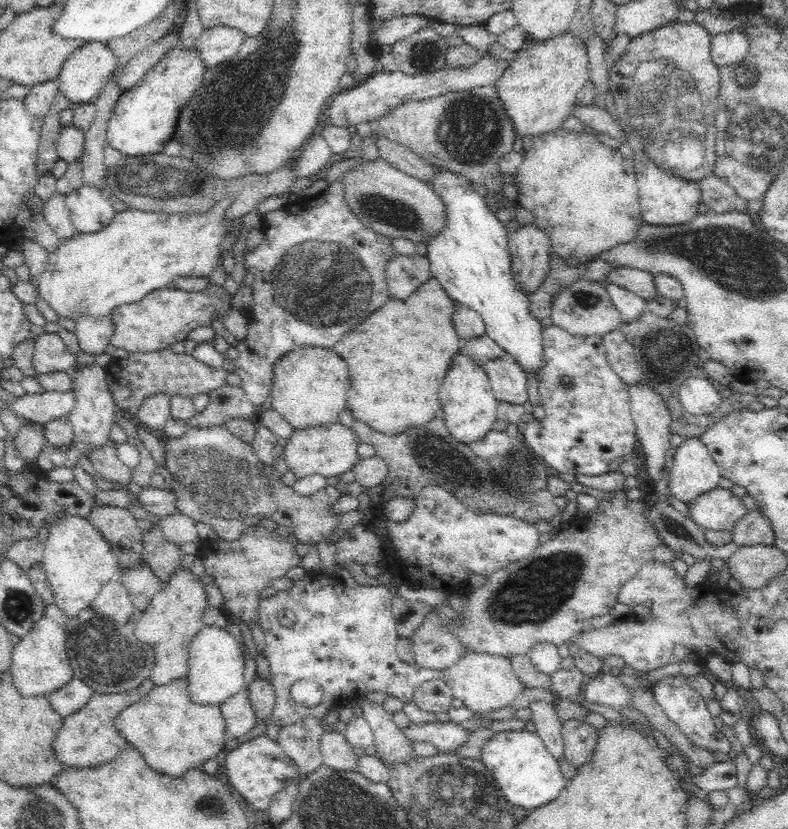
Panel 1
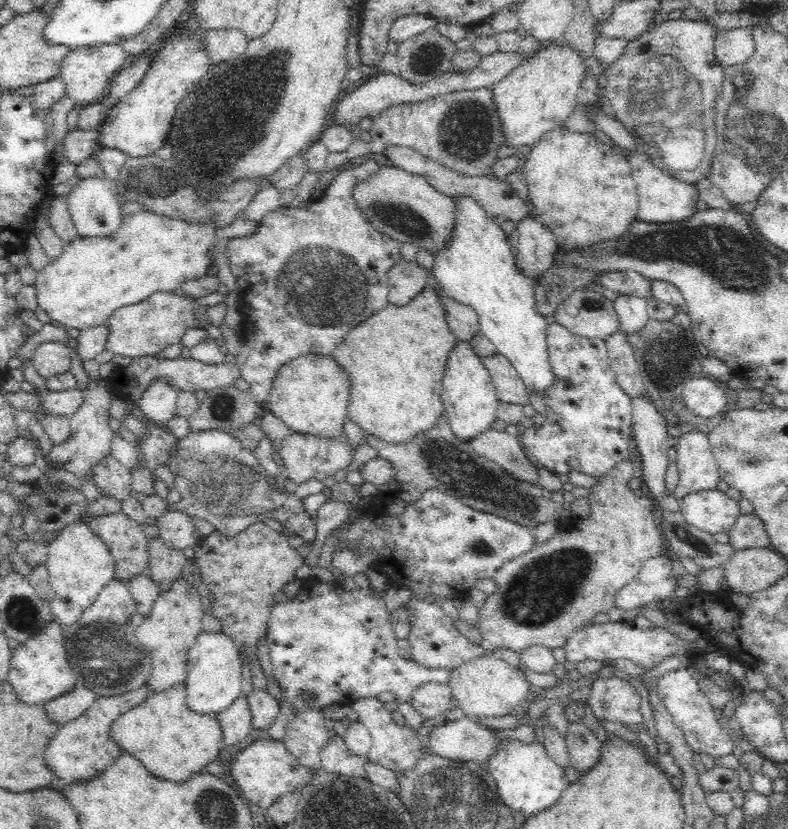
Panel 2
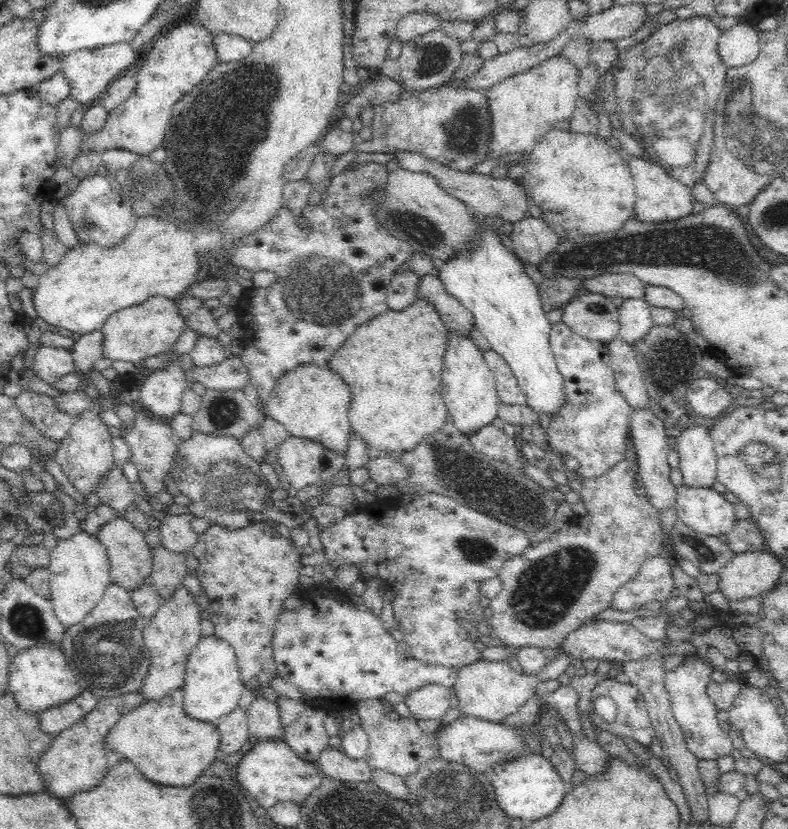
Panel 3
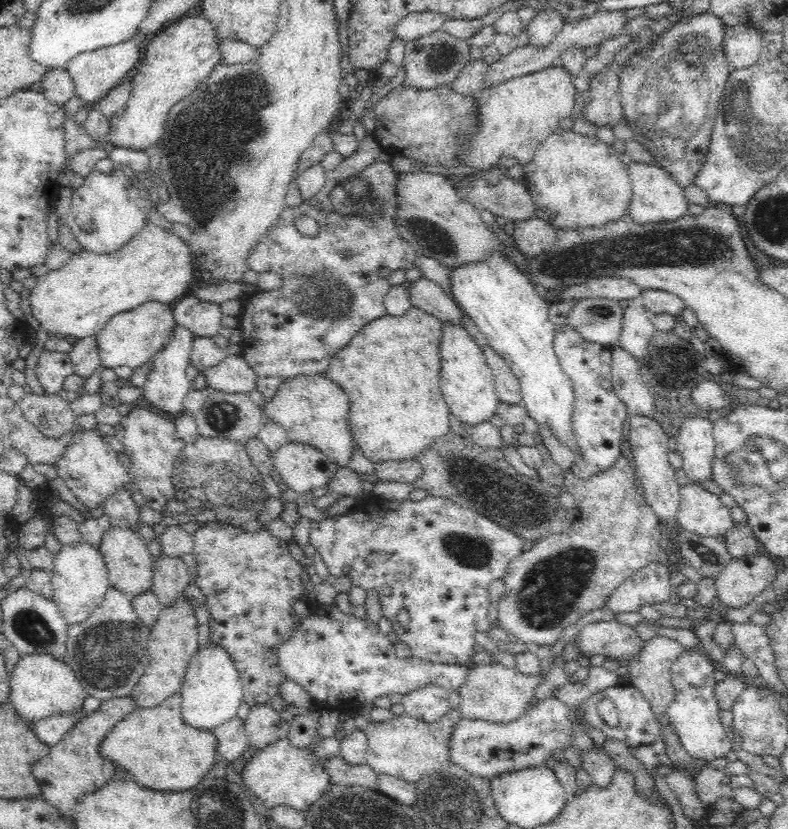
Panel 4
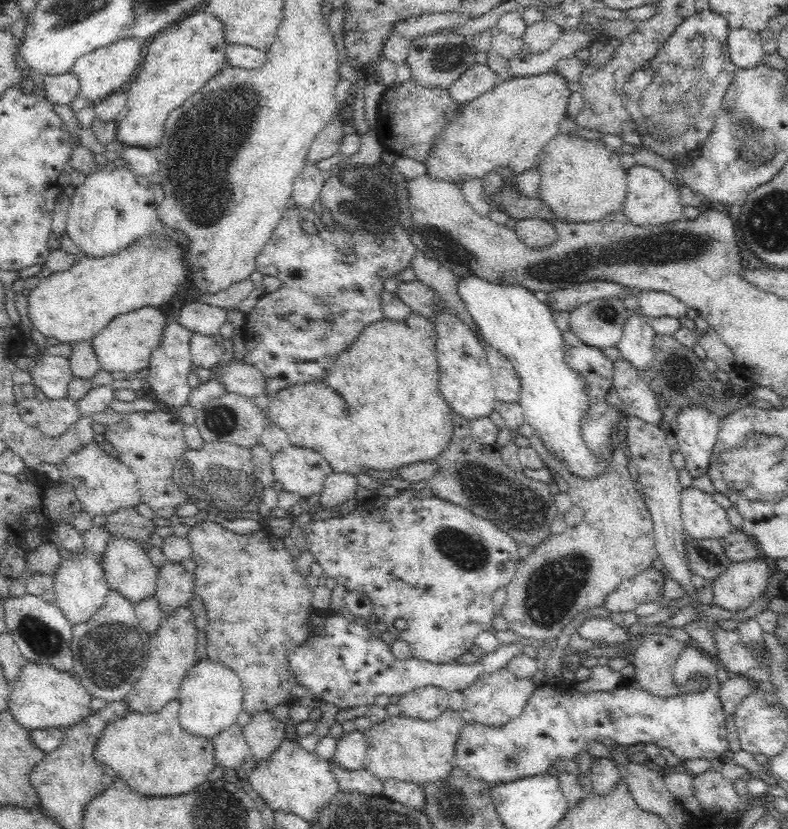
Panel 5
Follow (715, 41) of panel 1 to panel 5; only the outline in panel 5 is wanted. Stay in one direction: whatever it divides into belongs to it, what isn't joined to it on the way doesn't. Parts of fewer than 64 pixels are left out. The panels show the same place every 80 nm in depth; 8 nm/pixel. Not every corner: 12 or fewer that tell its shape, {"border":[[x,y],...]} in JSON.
{"border":[[729,28],[736,69],[756,67],[765,55],[761,36]]}

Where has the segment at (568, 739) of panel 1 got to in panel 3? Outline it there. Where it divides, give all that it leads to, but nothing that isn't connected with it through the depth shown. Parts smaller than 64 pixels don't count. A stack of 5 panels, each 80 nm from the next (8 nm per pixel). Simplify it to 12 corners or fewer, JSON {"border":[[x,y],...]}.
{"border":[[583,731],[572,734],[576,770],[602,774],[610,755]]}

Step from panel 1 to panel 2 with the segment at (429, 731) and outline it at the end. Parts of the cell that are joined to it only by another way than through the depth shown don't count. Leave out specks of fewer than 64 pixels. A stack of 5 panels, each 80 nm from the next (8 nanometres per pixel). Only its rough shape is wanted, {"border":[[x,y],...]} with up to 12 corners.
{"border":[[462,717],[436,726],[430,751],[486,766],[496,729]]}

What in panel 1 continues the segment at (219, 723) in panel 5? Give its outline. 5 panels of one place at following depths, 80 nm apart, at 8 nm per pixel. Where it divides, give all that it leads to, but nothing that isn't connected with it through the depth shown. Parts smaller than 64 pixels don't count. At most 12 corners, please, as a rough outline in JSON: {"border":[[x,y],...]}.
{"border":[[225,629],[189,646],[190,700],[222,705],[244,689],[245,658]]}

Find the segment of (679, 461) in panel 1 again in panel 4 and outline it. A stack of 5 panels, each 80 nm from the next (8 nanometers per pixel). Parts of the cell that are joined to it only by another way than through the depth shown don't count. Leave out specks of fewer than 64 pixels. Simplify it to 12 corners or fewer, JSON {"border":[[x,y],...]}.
{"border":[[690,415],[676,438],[689,482],[712,479],[713,422]]}

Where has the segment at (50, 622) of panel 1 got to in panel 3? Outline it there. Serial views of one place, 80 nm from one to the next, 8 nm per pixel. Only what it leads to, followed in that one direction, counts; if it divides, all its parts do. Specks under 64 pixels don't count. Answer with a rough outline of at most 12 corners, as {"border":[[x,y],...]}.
{"border":[[60,644],[20,650],[8,690],[26,712],[41,712],[83,688]]}

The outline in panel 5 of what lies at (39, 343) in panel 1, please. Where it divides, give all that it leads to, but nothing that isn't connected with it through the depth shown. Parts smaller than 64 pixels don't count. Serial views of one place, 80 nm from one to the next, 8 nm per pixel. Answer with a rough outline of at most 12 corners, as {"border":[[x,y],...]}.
{"border":[[44,352],[28,371],[48,400],[67,397],[68,358]]}

